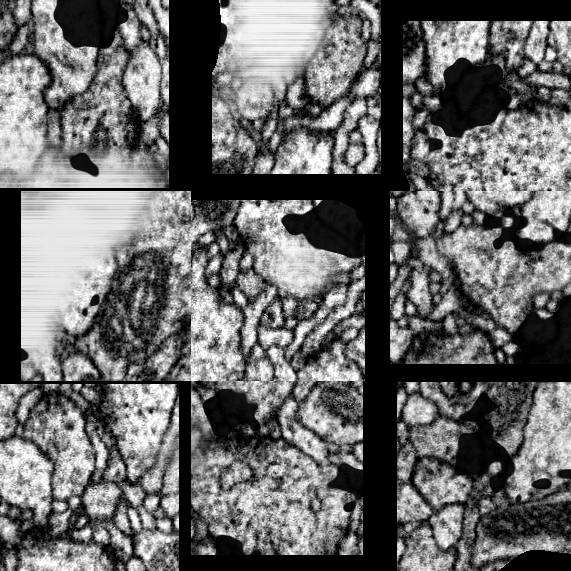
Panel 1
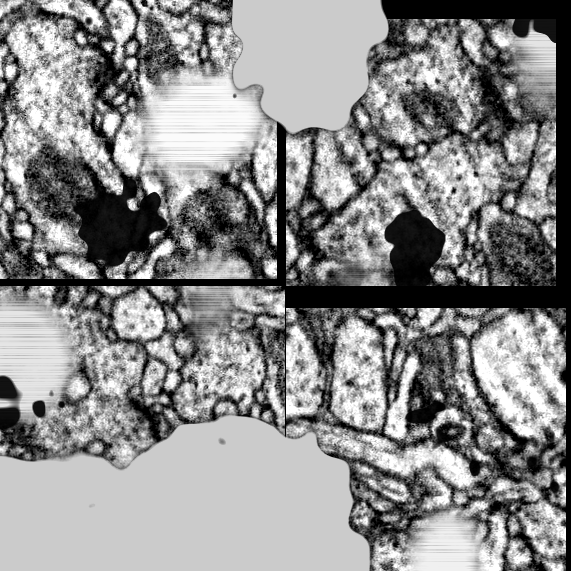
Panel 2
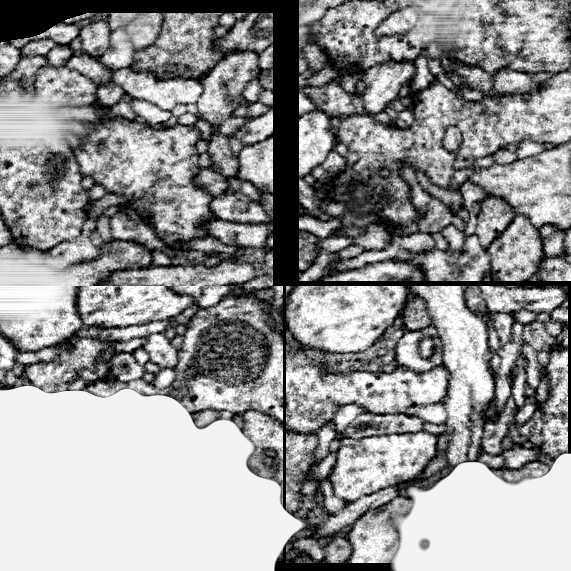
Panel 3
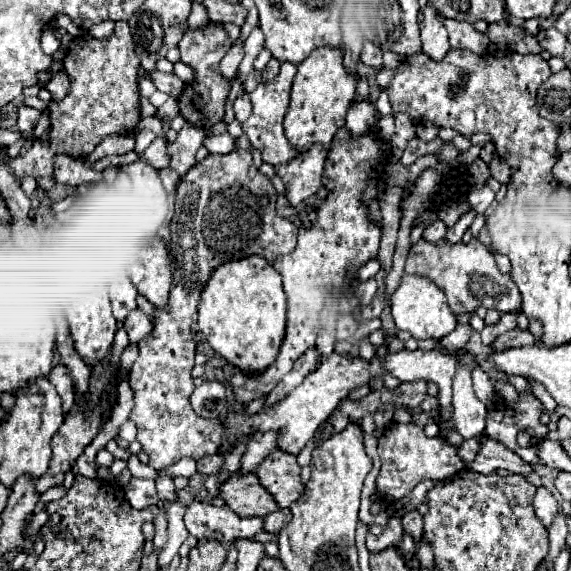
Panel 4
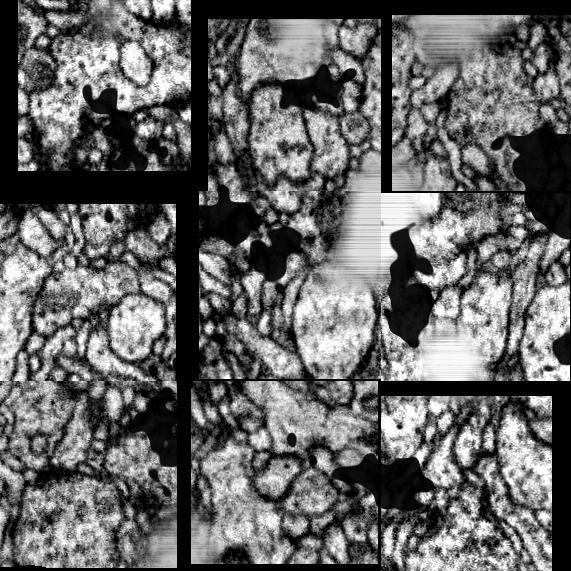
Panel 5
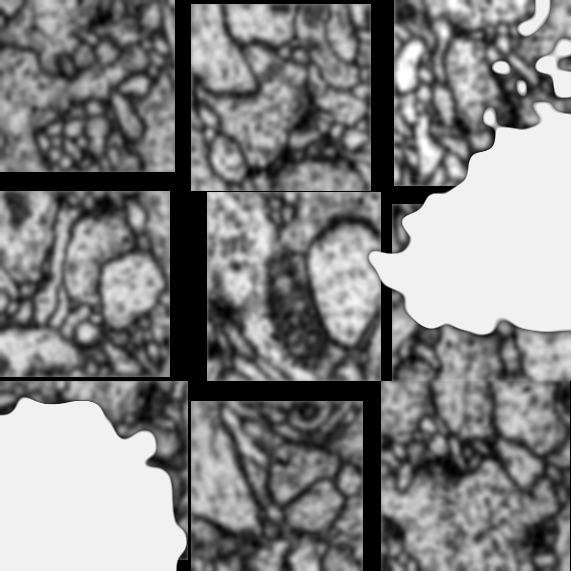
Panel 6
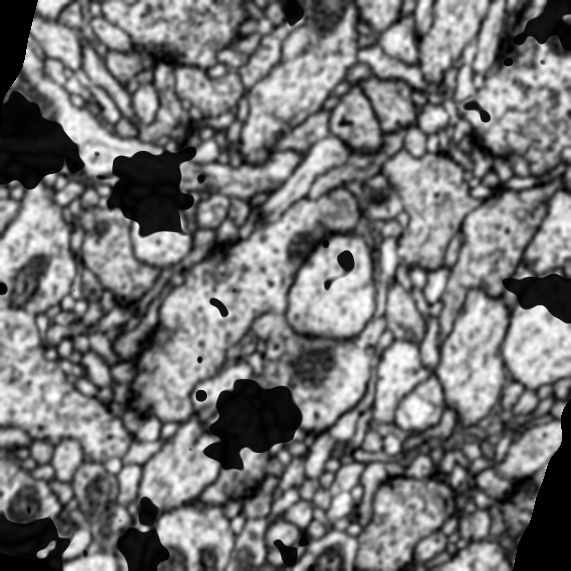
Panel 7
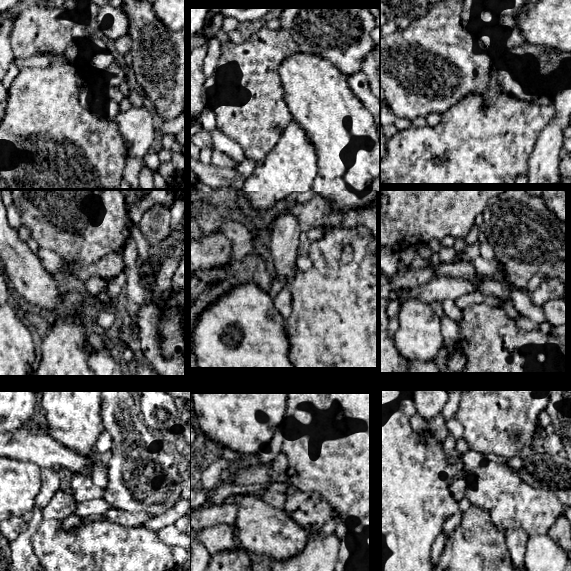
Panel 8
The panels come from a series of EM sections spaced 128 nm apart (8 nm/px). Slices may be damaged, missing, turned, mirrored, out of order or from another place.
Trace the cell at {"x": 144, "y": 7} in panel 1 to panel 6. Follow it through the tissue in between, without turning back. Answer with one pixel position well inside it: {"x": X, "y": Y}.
{"x": 430, "y": 154}

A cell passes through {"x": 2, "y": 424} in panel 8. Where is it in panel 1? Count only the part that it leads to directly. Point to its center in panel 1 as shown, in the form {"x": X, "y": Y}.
{"x": 5, "y": 131}

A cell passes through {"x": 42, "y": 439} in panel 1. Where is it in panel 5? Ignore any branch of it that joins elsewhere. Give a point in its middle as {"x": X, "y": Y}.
{"x": 77, "y": 293}

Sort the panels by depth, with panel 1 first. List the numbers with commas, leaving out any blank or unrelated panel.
1, 6, 7, 4, 5, 3, 2, 8

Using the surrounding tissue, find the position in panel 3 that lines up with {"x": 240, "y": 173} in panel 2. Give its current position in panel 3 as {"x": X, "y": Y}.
{"x": 187, "y": 334}

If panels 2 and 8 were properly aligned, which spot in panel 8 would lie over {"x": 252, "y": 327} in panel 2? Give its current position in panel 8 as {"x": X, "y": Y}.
{"x": 533, "y": 335}

